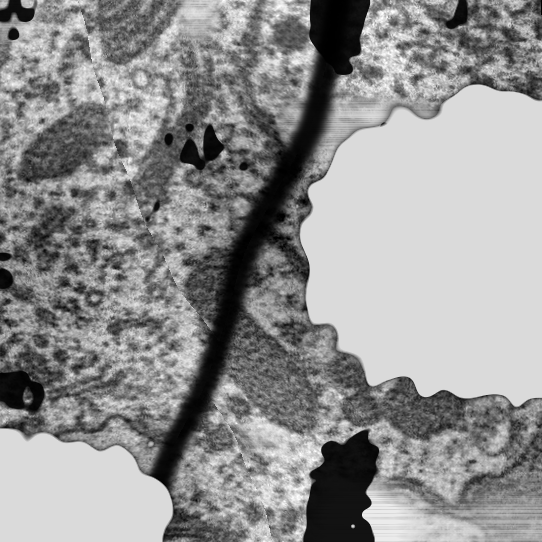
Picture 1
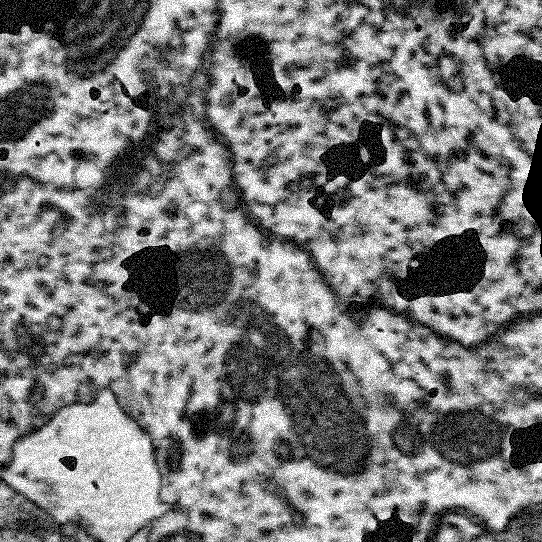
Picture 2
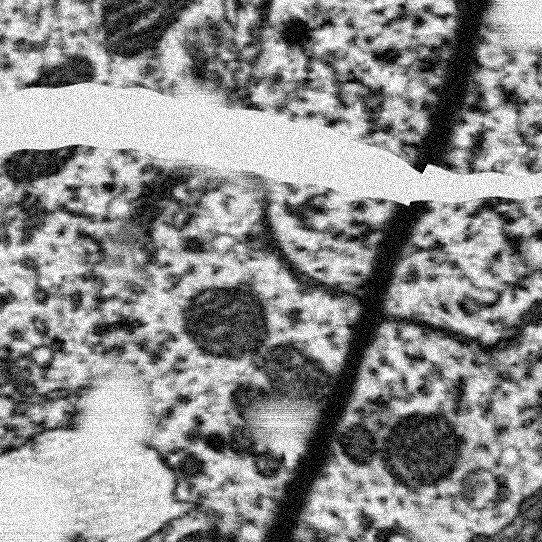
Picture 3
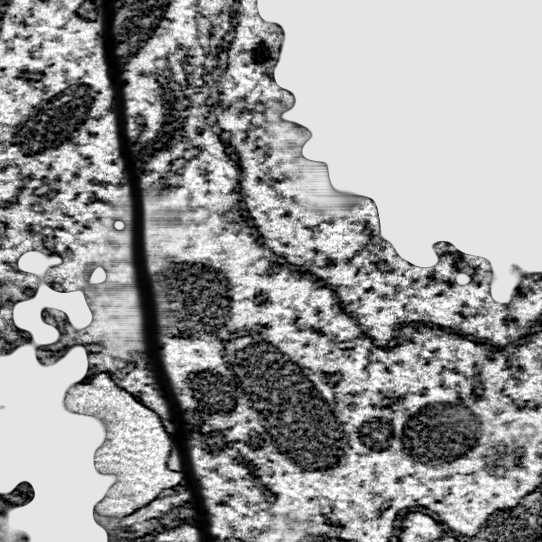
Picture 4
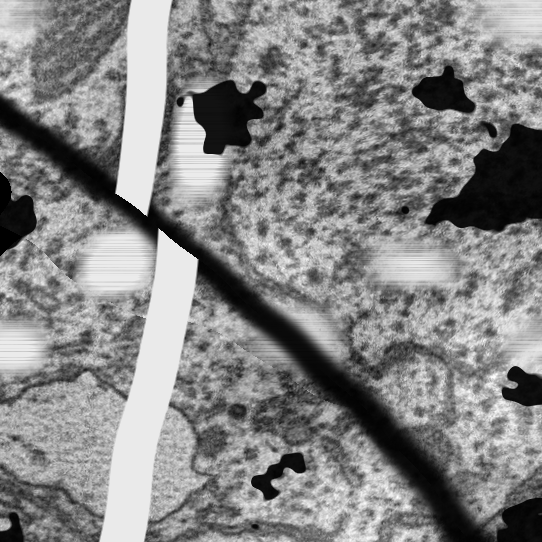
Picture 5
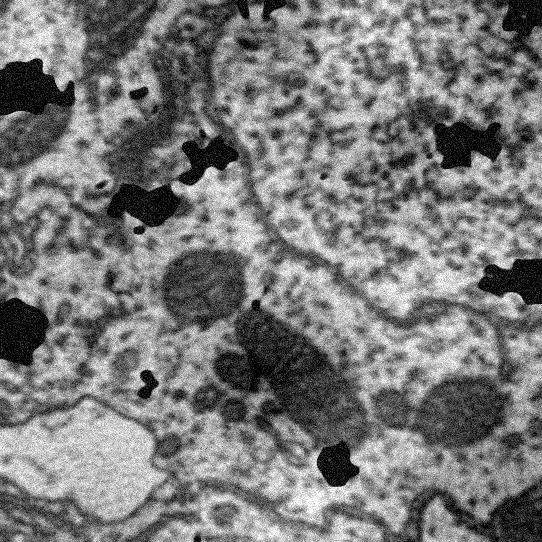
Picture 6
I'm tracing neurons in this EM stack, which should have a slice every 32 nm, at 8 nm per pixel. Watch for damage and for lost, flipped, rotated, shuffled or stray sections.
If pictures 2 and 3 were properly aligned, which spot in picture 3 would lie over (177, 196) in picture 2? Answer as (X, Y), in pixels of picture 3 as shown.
(204, 227)

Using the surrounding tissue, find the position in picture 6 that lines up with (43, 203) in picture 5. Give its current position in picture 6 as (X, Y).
(42, 255)

